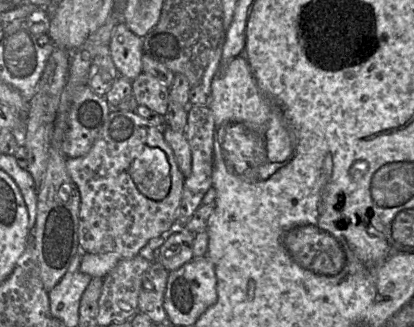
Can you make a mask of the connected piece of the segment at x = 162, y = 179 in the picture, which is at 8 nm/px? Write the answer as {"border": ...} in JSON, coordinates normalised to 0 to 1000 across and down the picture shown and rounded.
{"border":[[[348,453],[309,526],[333,581],[355,606],[389,615],[406,596],[413,575],[411,505],[389,456]]]}

